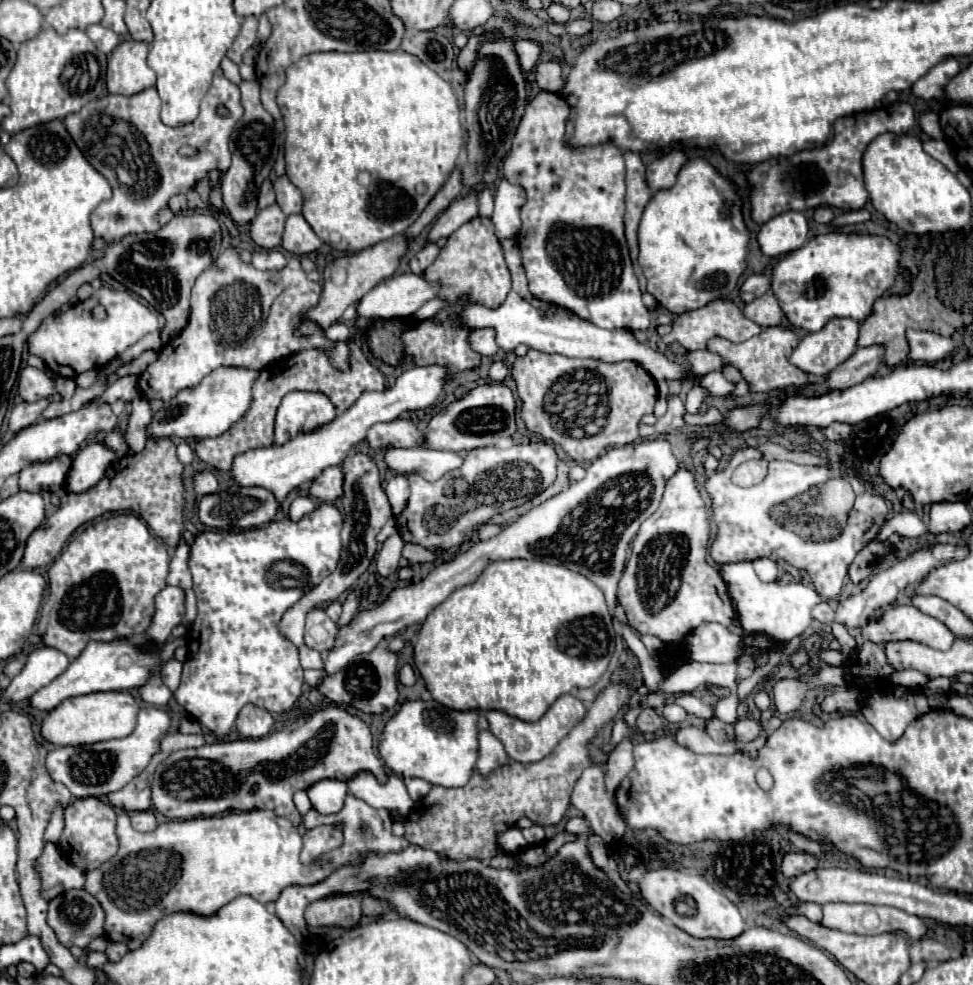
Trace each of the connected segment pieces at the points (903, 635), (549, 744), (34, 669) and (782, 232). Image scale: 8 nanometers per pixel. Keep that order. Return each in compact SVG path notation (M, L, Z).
M895 606L883 612L881 618L871 618L861 636L875 644L897 640L913 640L937 650L949 650L955 634L939 620L919 612L915 606Z
M563 694L561 698L557 698L557 702L545 712L545 716L539 722L521 722L519 718L511 718L509 714L497 710L487 712L487 720L489 720L489 730L503 742L511 760L537 762L553 752L553 748L569 734L569 730L583 720L585 712L587 710L579 698L571 694Z
M47 646L37 648L29 654L25 668L11 680L3 696L13 702L31 698L39 688L59 678L69 664L71 660L65 654L61 654L61 650L53 650Z
M783 212L761 226L757 236L761 252L765 256L781 256L801 248L807 242L809 224L803 212Z

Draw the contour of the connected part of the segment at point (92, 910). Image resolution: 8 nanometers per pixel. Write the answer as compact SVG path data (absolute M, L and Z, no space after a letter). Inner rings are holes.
M85 890L65 892L49 902L47 924L67 948L87 948L97 938L97 920L105 920L105 910Z

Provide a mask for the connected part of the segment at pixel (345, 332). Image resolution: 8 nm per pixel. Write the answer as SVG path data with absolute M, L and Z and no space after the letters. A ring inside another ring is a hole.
M335 322L333 326L329 326L325 330L325 334L331 338L331 340L349 340L349 328L343 324L343 322Z

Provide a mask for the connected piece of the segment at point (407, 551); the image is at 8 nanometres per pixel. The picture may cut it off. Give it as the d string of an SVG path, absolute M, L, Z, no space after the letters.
M405 544L403 556L409 560L409 564L419 564L419 562L435 560L433 552L429 552L429 550L425 550L423 546L417 546L417 544Z

